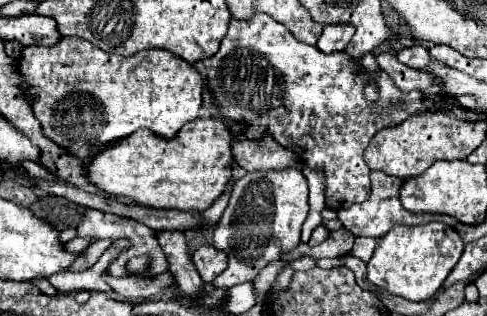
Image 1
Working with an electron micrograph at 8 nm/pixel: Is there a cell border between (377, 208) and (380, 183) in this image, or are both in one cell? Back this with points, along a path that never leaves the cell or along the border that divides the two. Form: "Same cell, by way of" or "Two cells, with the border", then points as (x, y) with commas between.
Same cell, by way of (376, 196)

